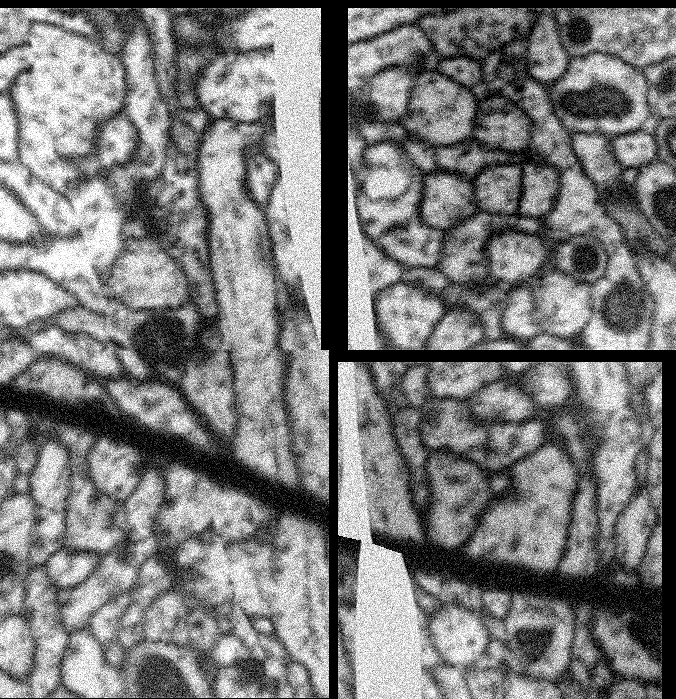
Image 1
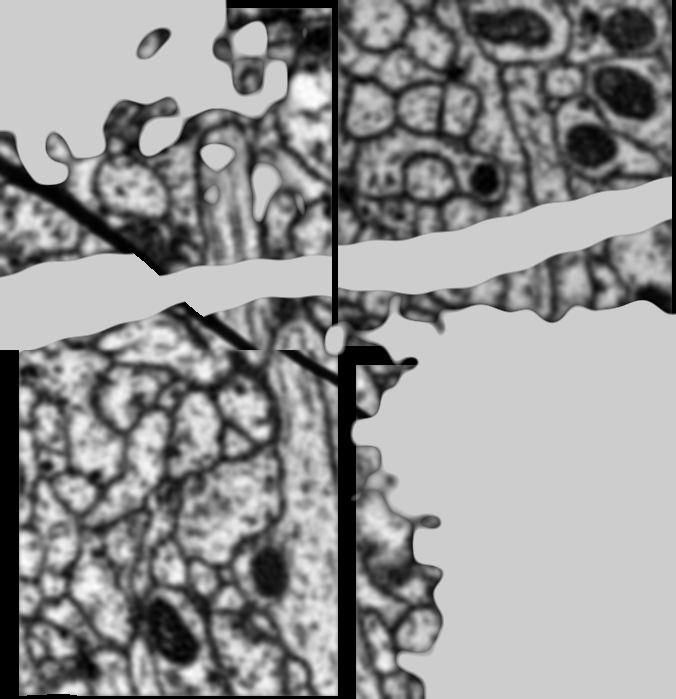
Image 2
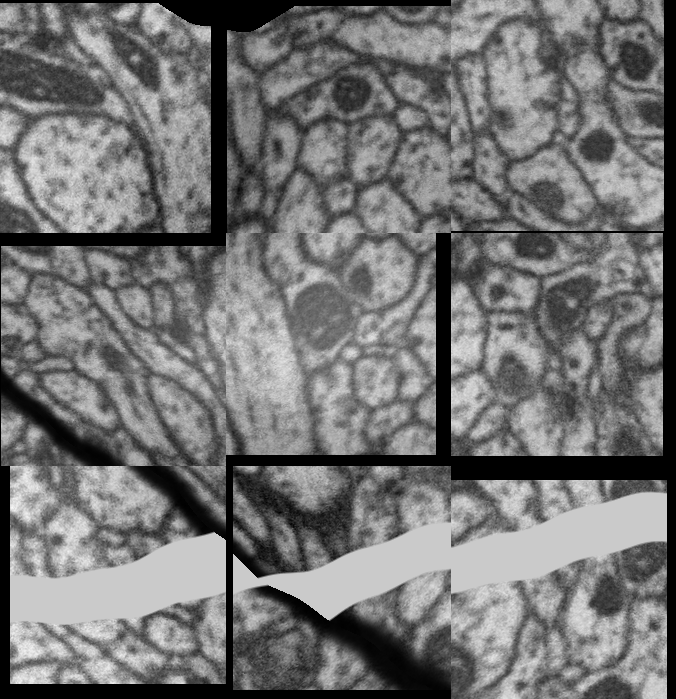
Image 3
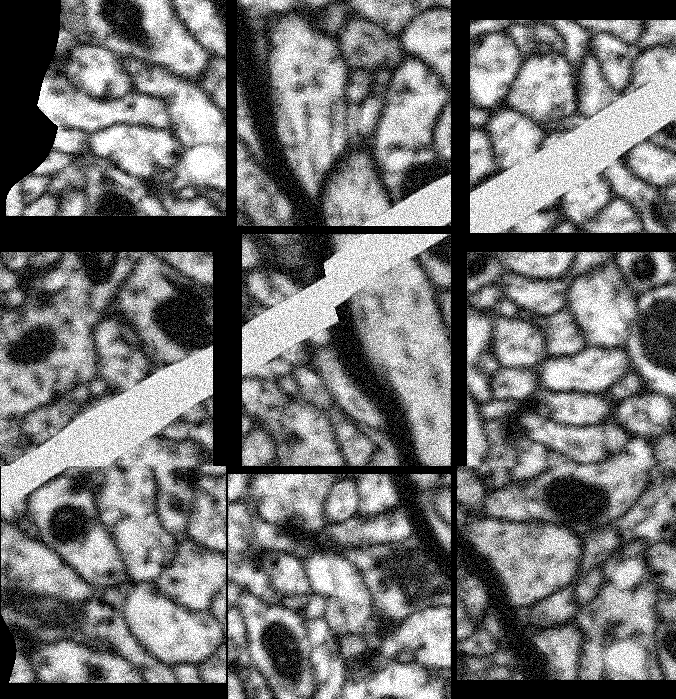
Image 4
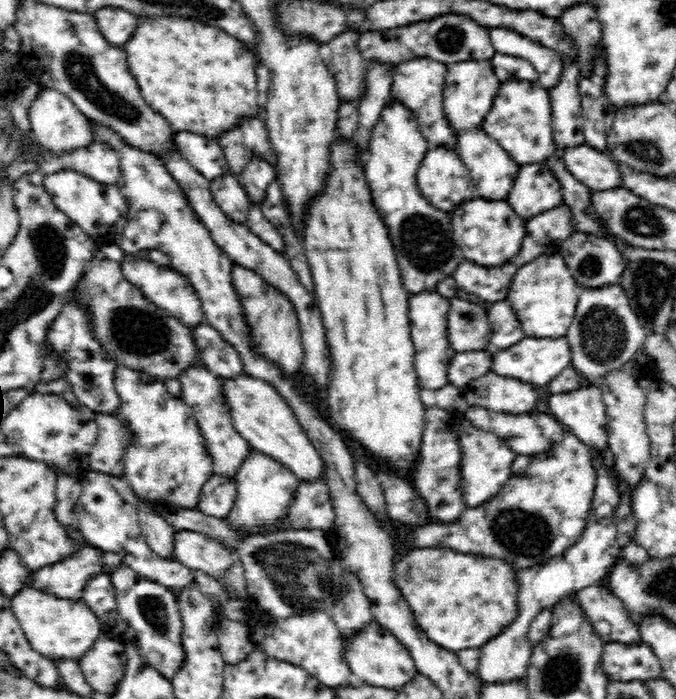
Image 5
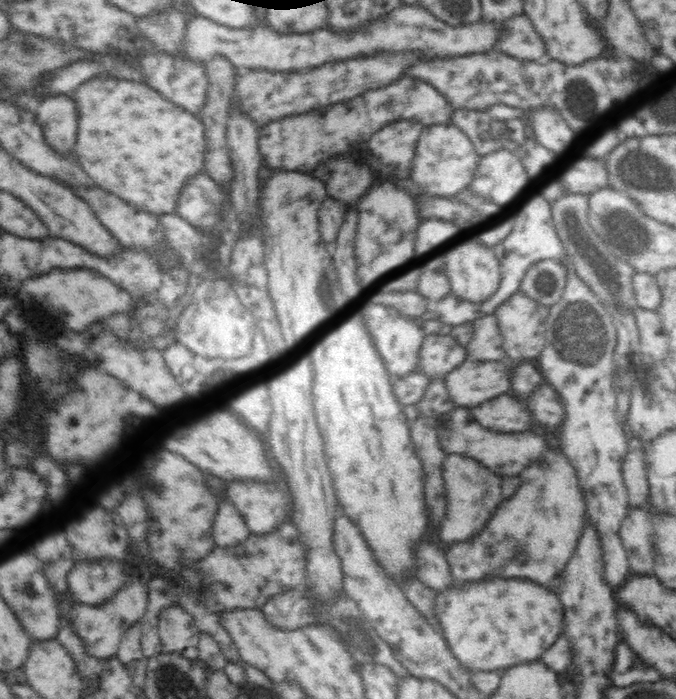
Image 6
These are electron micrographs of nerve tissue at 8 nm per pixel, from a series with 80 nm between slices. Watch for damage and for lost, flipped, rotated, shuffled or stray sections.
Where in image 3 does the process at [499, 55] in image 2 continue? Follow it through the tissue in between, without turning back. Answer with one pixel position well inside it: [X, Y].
[549, 179]

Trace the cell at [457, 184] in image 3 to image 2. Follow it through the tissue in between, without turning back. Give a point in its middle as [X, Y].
[563, 82]

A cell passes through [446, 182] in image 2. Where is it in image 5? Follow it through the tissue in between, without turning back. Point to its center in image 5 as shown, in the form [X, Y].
[491, 234]

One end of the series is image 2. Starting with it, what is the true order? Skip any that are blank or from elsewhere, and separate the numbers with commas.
2, 1, 6, 4, 5, 3

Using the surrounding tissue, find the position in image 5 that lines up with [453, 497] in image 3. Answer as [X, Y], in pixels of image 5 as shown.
[535, 418]

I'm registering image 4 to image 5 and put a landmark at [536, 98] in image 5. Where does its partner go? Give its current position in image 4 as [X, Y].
[558, 60]

